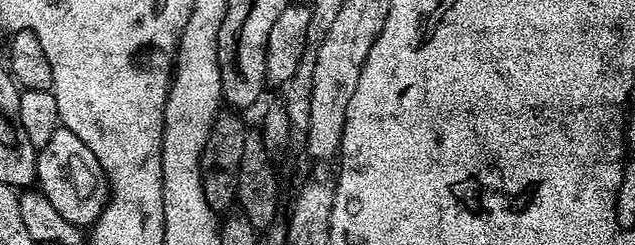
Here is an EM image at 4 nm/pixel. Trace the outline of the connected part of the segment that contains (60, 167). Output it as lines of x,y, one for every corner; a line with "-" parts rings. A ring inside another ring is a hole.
58,127
52,137
36,153
38,159
37,188
46,196
48,203
79,227
93,226
108,200
106,173
100,167
96,155
72,135
72,131

